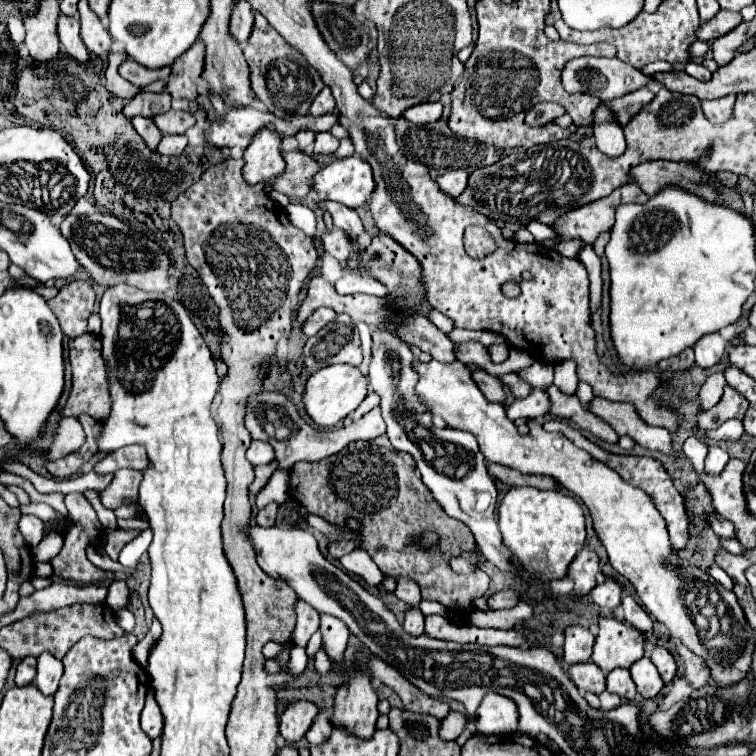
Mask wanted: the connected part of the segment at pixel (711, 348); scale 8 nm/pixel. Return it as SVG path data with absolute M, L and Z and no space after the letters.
M717 332L709 334L709 336L703 336L701 342L697 342L693 346L693 350L695 350L695 364L701 366L701 368L715 366L721 360L721 356L725 354L727 346L729 346L729 342L723 340Z

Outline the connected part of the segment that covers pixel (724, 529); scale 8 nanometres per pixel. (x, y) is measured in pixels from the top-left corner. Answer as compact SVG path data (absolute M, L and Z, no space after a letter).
M713 518L711 524L713 524L711 530L713 530L717 536L721 536L721 538L725 538L725 540L735 538L735 526L733 526L733 522L723 520L723 518Z

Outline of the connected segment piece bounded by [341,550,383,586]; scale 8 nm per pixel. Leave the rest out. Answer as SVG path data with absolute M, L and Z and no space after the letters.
M353 550L351 554L341 558L341 564L347 572L357 574L359 578L363 578L369 586L377 586L383 582L383 574L381 570L373 564L371 556L365 550Z

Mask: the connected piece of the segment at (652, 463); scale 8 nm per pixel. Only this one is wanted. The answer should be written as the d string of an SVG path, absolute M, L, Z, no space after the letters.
M547 420L547 422L543 424L543 428L545 428L547 432L559 432L559 434L567 436L577 448L583 448L583 450L591 452L593 458L597 458L597 460L605 462L609 468L613 468L627 484L641 488L641 490L653 500L653 504L657 506L659 514L663 516L663 520L665 520L665 524L667 524L667 530L669 530L669 538L671 538L671 548L673 548L673 552L679 552L679 550L685 548L685 544L687 544L687 540L689 540L689 524L687 524L687 514L685 514L683 498L681 498L681 494L677 492L677 488L673 486L669 474L663 470L663 466L661 466L659 460L655 460L655 458L645 458L645 456L611 454L611 452L599 448L597 444L593 444L591 440L587 440L585 436L581 436L581 432L577 432L575 428L567 426L565 422L559 422L559 420Z

